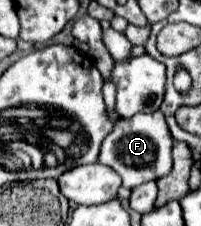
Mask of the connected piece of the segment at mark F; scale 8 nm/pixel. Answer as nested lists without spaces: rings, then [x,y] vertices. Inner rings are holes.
[[[160,110],[150,114],[136,114],[128,120],[120,118],[114,130],[102,142],[98,162],[112,166],[120,174],[122,186],[136,188],[148,180],[158,180],[172,170],[172,142],[172,134]]]

